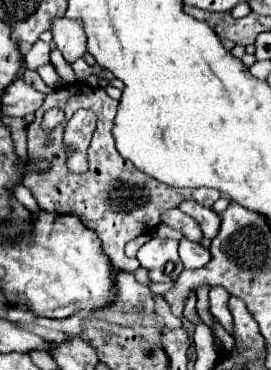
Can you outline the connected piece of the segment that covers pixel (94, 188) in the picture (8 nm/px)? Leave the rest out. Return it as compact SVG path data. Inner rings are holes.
M84 82L68 84L62 90L54 90L50 96L46 96L44 104L36 110L34 122L28 124L28 158L32 162L46 160L50 166L46 172L32 170L22 178L22 184L32 192L32 196L36 198L42 210L58 212L58 214L74 214L84 222L86 228L92 228L102 240L102 252L110 258L116 270L134 272L140 264L136 258L128 258L124 254L124 246L128 240L144 234L150 228L156 228L160 222L160 214L168 208L176 208L180 200L196 200L202 206L212 206L220 198L220 192L214 188L180 190L168 186L140 172L134 164L130 164L130 160L118 156L114 136L112 136L112 124L114 124L118 104L120 102L110 98L104 88L90 88ZM48 108L62 108L66 120L70 120L72 114L80 108L88 108L98 116L98 128L88 148L88 170L84 174L74 174L66 168L66 158L62 152L62 126L58 126L50 134L46 134L40 128L42 114ZM48 140L50 144L46 144Z

